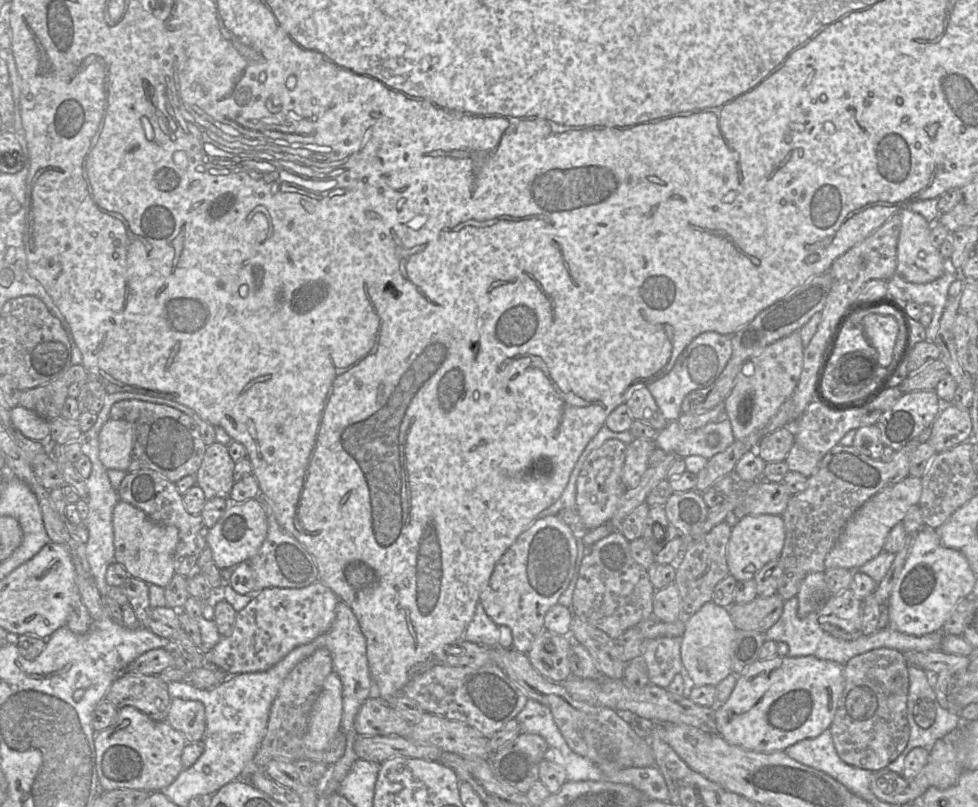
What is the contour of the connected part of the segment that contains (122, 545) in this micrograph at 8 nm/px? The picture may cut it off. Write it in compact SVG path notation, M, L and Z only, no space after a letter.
M119 500L113 509L112 524L114 561L124 567L130 577L165 589L175 575L174 553L178 543L178 528L151 520L143 511L123 500Z

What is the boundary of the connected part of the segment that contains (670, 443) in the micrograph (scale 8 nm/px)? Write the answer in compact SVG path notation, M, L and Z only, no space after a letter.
M729 419L708 423L695 430L685 430L678 421L672 421L658 432L656 447L667 454L683 459L690 455L699 455L710 459L726 450L736 440Z

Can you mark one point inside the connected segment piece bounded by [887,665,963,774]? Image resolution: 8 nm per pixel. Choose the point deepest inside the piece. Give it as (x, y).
(928, 722)

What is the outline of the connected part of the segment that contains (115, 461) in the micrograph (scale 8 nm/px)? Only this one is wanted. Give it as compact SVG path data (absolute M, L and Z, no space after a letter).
M108 419L99 432L99 459L107 470L127 471L133 446L132 425L123 419Z

